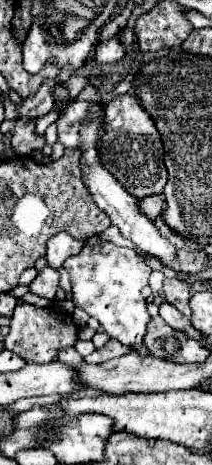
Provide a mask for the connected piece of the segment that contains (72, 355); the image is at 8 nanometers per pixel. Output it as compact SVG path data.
M74 347L60 350L56 359L73 368L84 360Z

